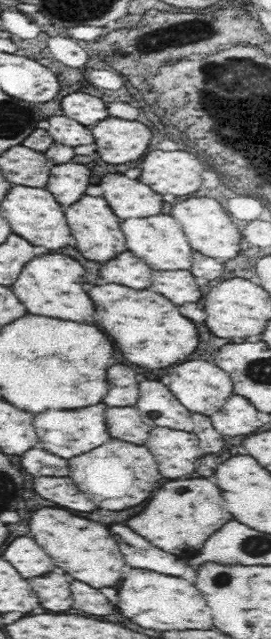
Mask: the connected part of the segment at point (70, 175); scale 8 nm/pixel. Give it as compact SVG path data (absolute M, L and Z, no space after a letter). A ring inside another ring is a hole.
M63 162L51 166L51 178L47 182L47 190L55 196L55 202L63 208L75 204L81 196L85 196L85 188L89 186L89 168L83 164Z

